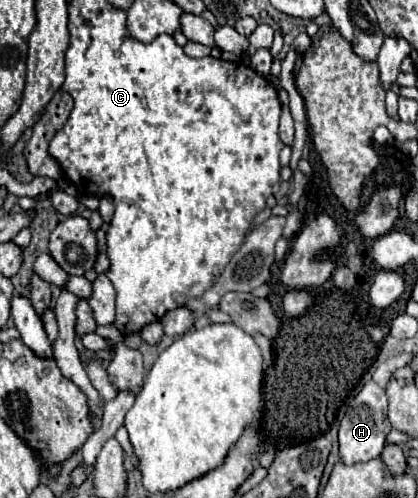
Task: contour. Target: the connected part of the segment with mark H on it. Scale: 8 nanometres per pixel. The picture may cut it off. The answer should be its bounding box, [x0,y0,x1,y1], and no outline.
[339,381,391,465]

